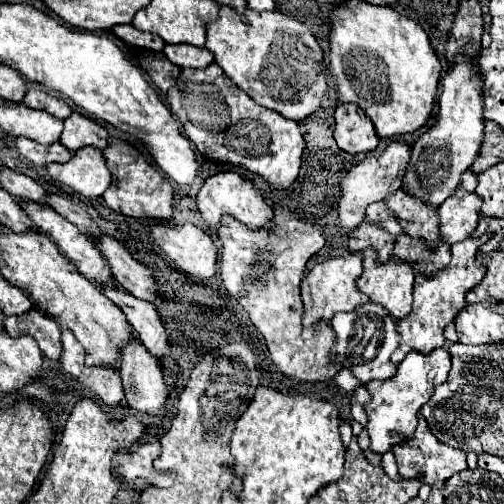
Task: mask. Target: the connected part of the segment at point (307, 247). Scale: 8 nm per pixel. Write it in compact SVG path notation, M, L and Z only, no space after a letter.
M278 208L276 216L262 230L248 230L240 222L236 222L234 218L226 216L220 222L218 238L222 242L222 258L220 258L222 282L224 282L226 290L246 308L254 326L264 336L266 346L268 346L270 356L272 356L272 362L278 366L280 374L284 374L290 380L308 382L308 384L328 382L330 378L334 378L342 370L342 366L330 362L330 346L334 344L334 330L330 324L319 322L321 325L319 324L316 336L310 338L310 340L302 338L302 310L304 310L304 306L302 306L302 300L300 300L300 282L304 278L306 262L314 254L318 254L320 248L324 246L324 236L320 234L320 230L312 224L300 222L296 218L296 214L292 214L290 210Z

